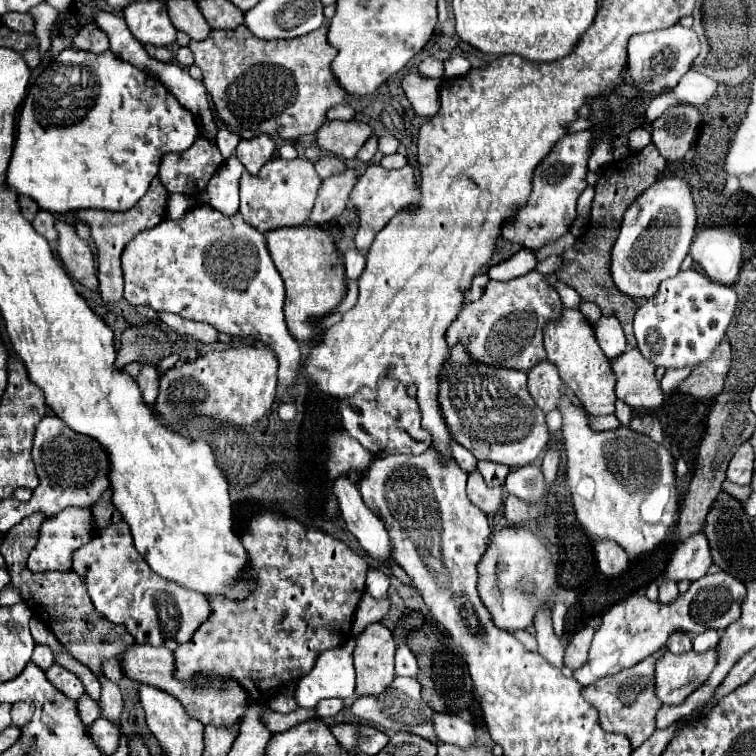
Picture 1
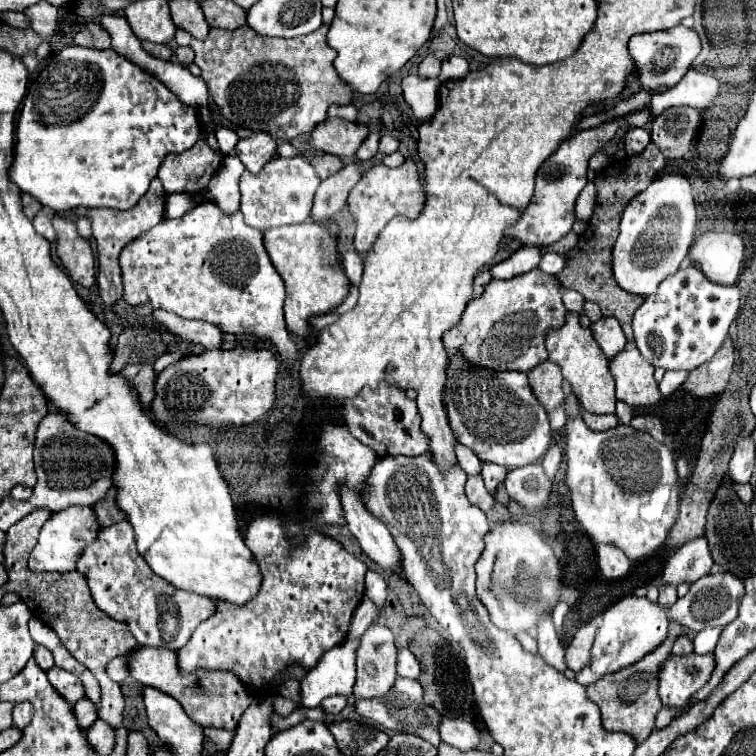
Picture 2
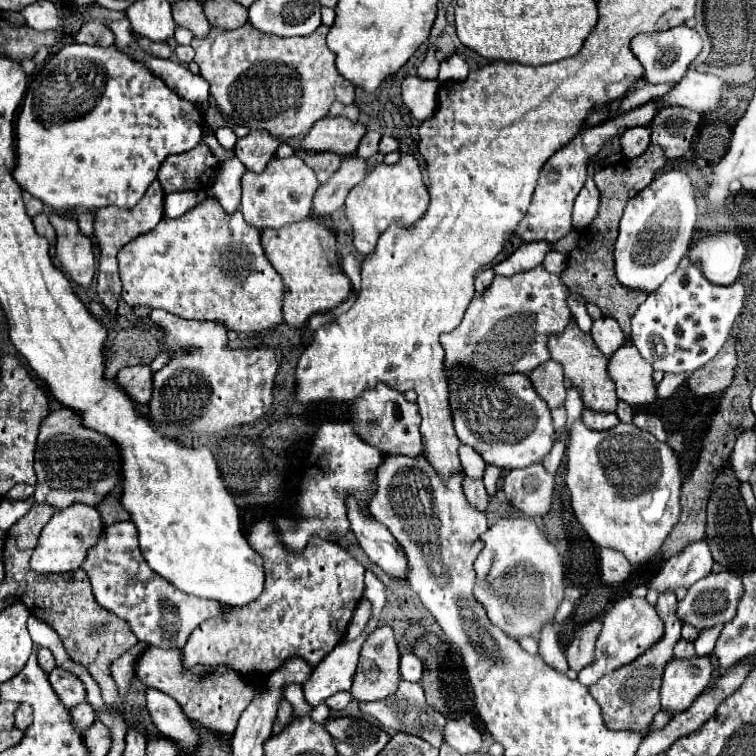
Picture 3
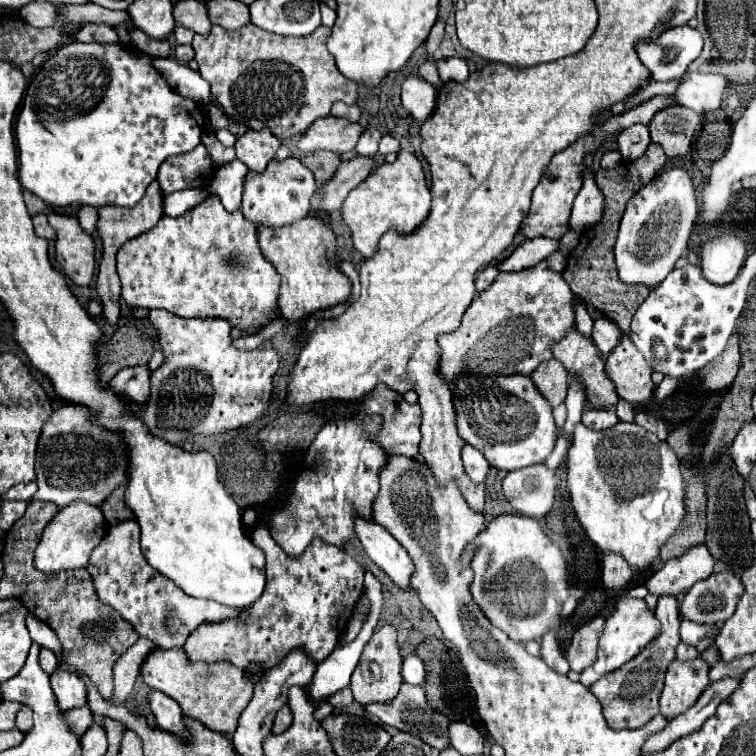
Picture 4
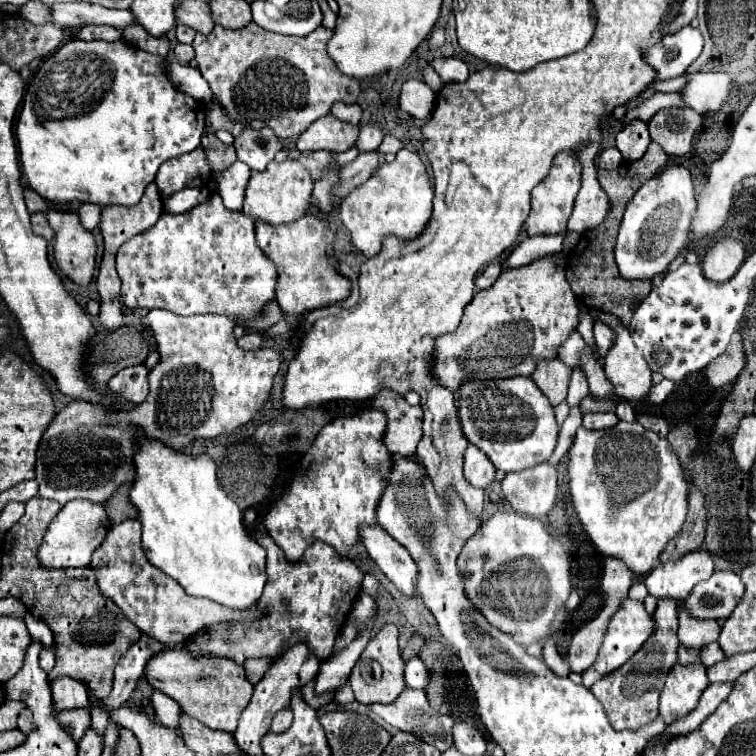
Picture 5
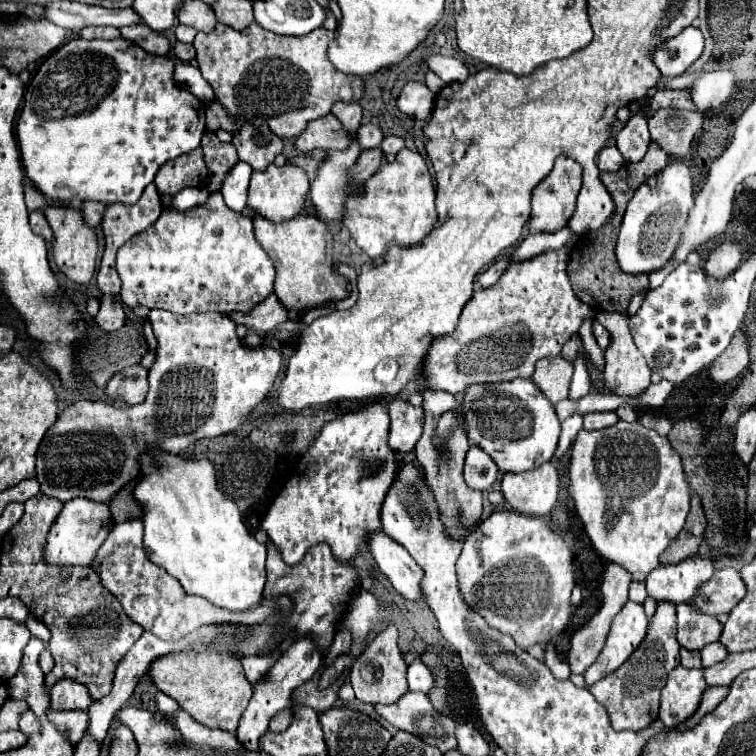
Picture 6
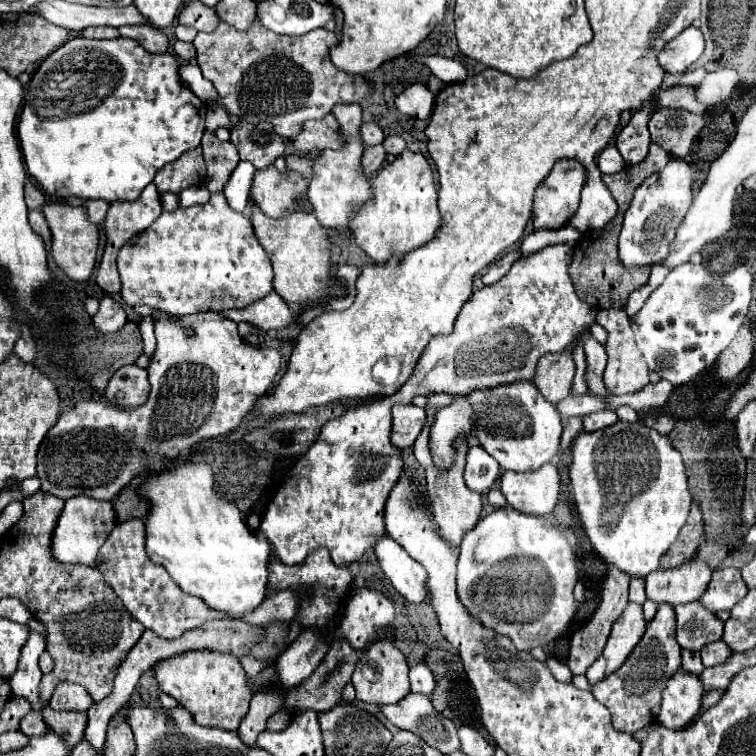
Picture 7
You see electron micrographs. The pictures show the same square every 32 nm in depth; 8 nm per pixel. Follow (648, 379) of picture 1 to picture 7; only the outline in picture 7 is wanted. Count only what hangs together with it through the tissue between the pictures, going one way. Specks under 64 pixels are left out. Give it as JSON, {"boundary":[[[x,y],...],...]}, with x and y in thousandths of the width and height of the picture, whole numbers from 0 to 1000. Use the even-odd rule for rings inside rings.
{"boundary":[[[794,410],[788,418],[788,426],[804,439],[804,452],[802,452],[802,466],[804,466],[804,481],[799,489],[799,508],[802,516],[807,521],[836,521],[847,513],[852,513],[860,503],[857,503],[857,481],[852,476],[852,471],[847,468],[847,463],[841,460],[839,452],[839,442],[833,434],[833,421],[828,415],[828,410]]]}

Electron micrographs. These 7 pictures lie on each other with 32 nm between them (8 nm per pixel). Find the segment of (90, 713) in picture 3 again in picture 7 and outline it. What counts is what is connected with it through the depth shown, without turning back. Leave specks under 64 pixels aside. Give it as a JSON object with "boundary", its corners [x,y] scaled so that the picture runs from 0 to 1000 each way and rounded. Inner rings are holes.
{"boundary":[[[63,934],[56,939],[56,950],[69,968],[85,979],[90,992],[95,992],[111,976],[114,942],[74,942]]]}

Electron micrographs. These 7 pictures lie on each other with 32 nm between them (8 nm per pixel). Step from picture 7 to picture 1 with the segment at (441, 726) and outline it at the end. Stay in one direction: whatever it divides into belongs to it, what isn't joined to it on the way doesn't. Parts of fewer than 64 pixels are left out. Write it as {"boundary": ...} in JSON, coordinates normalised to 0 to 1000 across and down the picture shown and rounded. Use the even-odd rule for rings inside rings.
{"boundary":[[[524,897],[519,902],[519,907],[513,907],[513,913],[497,923],[471,923],[466,931],[466,944],[505,960],[508,966],[519,966],[519,968],[542,968],[542,971],[553,971],[566,981],[579,984],[579,974],[574,968],[574,939],[558,926],[556,921],[556,905],[548,897]]]}

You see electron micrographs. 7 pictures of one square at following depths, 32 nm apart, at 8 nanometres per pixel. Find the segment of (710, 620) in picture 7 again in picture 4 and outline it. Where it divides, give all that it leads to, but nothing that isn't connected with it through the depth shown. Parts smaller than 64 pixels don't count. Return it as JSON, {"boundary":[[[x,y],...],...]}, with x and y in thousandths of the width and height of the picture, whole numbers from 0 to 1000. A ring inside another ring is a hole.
{"boundary":[[[905,815],[899,820],[899,847],[910,854],[923,854],[923,849],[929,849],[931,844],[947,844],[950,839],[947,825],[923,825]]]}

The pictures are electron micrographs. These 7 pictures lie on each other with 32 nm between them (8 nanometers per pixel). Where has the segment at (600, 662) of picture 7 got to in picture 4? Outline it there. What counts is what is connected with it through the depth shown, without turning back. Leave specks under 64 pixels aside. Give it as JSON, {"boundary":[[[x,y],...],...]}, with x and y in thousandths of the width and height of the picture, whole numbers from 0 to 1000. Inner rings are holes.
{"boundary":[[[823,788],[815,799],[815,807],[802,820],[802,831],[799,831],[799,836],[794,841],[794,852],[791,852],[791,870],[783,881],[778,881],[775,886],[767,889],[767,902],[772,907],[783,907],[799,892],[820,884],[833,870],[839,870],[857,852],[857,847],[862,847],[865,839],[870,839],[870,836],[873,836],[873,825],[868,823],[865,810],[860,810],[854,804],[854,796],[833,791],[833,788]]]}

